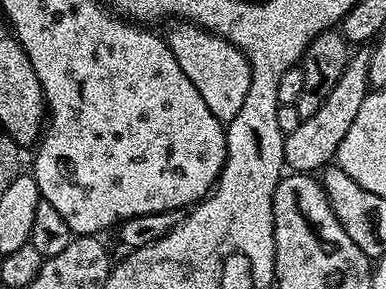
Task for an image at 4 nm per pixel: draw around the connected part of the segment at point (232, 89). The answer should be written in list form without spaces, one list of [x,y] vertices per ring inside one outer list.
[[[175,21],[171,25],[165,31],[165,38],[173,57],[177,57],[177,65],[181,65],[185,77],[193,81],[205,105],[209,105],[209,113],[213,113],[213,117],[217,117],[224,125],[230,123],[237,113],[241,113],[241,105],[245,105],[251,84],[251,63],[245,53],[241,53],[237,45],[195,23]]]

